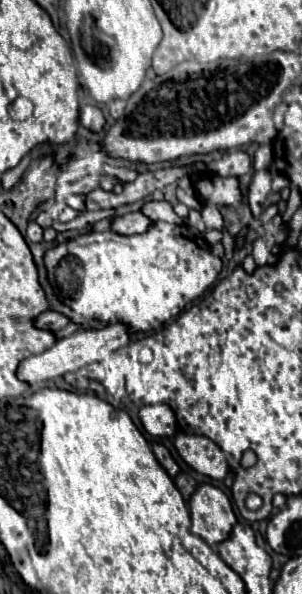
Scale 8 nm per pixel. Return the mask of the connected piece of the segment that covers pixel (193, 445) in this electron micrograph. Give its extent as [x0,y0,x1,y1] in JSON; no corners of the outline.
[174,433,228,481]

